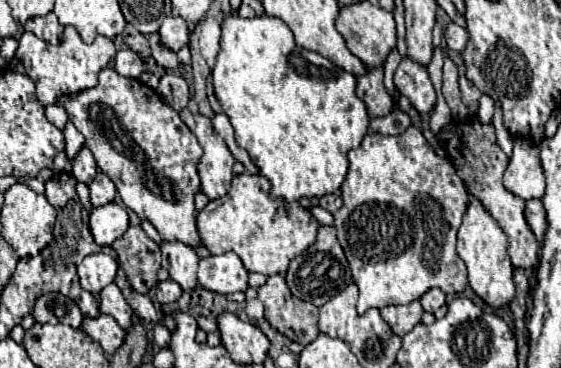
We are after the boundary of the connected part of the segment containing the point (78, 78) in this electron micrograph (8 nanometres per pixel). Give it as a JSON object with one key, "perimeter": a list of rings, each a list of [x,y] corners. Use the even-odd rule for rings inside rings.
{"perimeter":[[[64,27],[62,41],[58,45],[50,45],[44,39],[38,39],[34,33],[22,33],[18,41],[16,57],[24,65],[28,77],[36,85],[36,97],[42,105],[56,103],[56,97],[62,93],[78,93],[82,89],[96,85],[96,75],[104,69],[110,59],[116,55],[114,43],[106,37],[94,39],[94,43],[82,43],[82,37],[74,27]]]}

